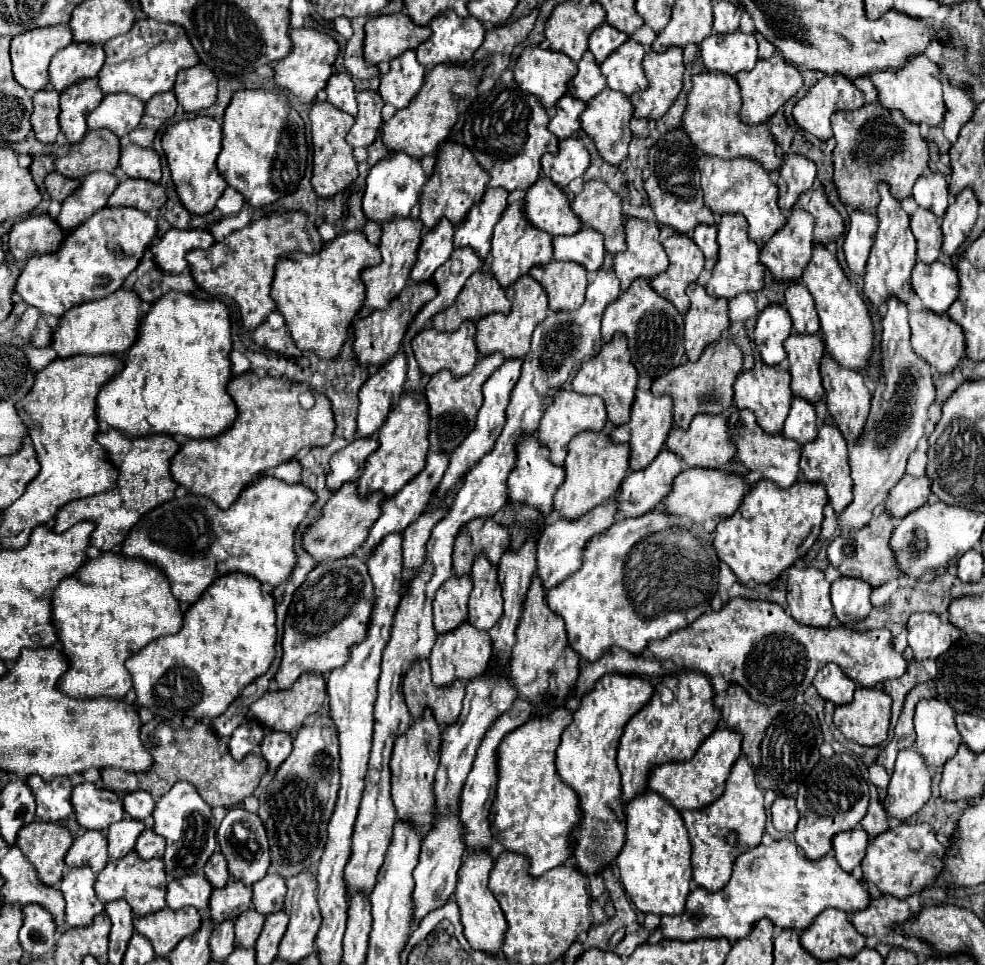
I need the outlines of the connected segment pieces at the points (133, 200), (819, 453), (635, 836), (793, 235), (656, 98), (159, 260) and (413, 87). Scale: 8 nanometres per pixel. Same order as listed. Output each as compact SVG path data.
M126 178L112 192L108 206L132 206L142 212L150 212L160 208L164 202L166 202L166 190L162 184L142 178Z
M824 424L822 428L818 428L818 436L812 442L802 446L802 460L800 460L802 474L804 474L804 478L808 482L822 482L826 486L828 500L830 500L834 512L840 512L852 500L854 484L852 484L850 466L848 466L846 456L848 456L846 440L844 440L842 432L834 424Z
M646 790L626 804L626 826L626 844L616 860L616 866L630 900L644 914L682 914L692 880L692 848L680 812L664 796Z
M794 206L786 224L762 246L760 260L776 280L794 280L802 276L812 254L812 228L812 216L800 206Z
M670 46L662 54L648 52L642 66L648 78L648 88L630 96L630 102L634 106L634 118L658 120L668 112L668 108L682 90L682 48Z
M168 230L158 244L152 244L150 250L154 254L154 262L164 270L178 274L186 268L184 256L196 248L210 248L214 238L208 230Z
M414 50L404 52L402 56L390 62L390 72L382 76L380 96L386 104L392 104L396 110L406 108L410 100L418 94L424 84L426 68L418 64Z

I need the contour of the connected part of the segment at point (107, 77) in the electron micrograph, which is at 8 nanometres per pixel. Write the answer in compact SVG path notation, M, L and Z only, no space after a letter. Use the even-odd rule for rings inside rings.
M138 20L130 32L108 40L104 44L106 62L98 72L100 90L104 94L110 92L126 92L140 100L150 100L154 94L168 92L174 86L176 74L184 68L192 68L200 62L194 52L186 32L176 24L162 24L156 20Z

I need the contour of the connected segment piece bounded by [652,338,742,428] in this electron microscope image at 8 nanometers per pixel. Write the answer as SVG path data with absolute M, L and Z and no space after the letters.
M720 338L708 344L696 362L680 364L666 376L652 382L654 394L670 394L674 400L674 426L688 428L696 414L724 414L732 406L732 384L742 370L742 350L728 338Z

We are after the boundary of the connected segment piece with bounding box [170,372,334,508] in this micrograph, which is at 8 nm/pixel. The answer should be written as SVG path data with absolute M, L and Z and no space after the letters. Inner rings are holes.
M246 372L230 378L228 394L238 412L234 424L212 440L188 440L170 460L174 482L196 496L210 498L218 508L228 508L254 476L294 458L302 448L330 444L334 432L330 402L306 383L258 378L254 372Z

